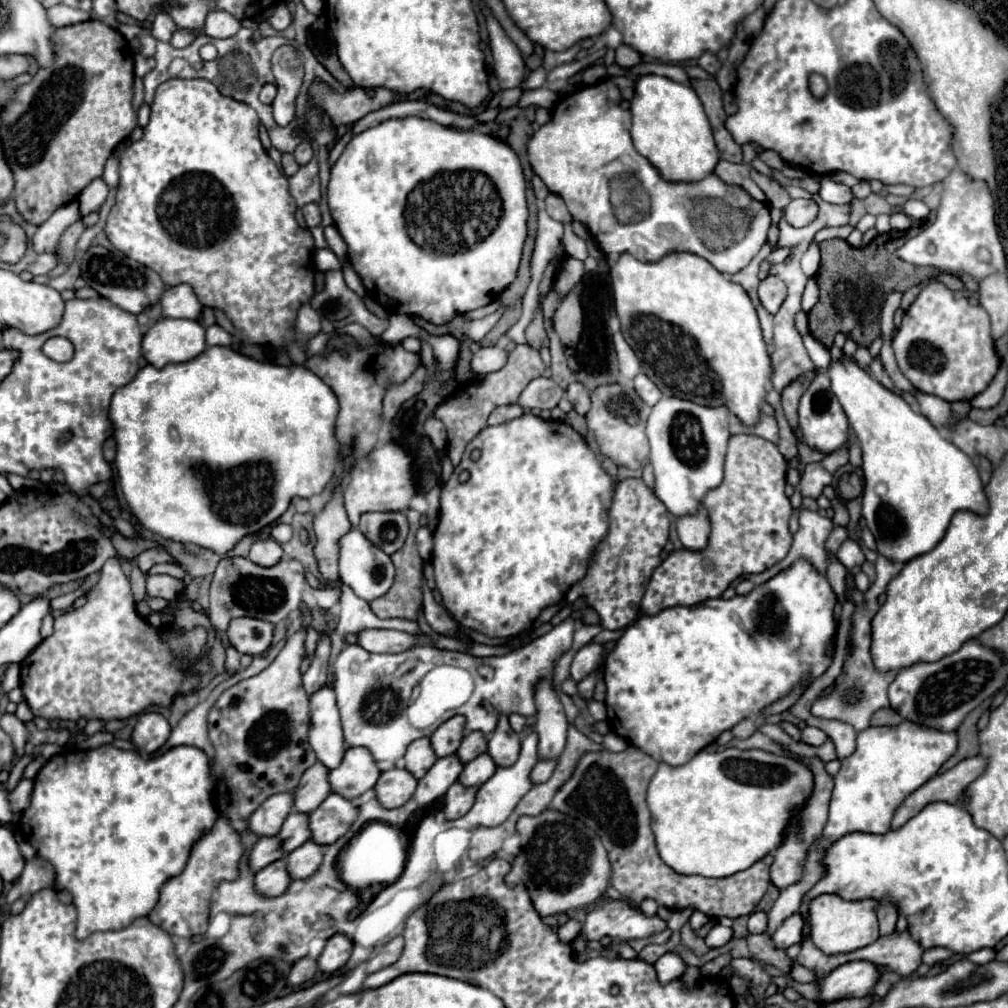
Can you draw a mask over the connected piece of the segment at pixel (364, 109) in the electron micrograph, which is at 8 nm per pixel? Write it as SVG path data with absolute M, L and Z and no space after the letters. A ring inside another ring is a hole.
M313 85L309 91L309 97L313 105L323 107L331 115L335 125L341 125L341 123L351 125L359 121L363 115L377 111L379 107L385 107L396 101L408 100L408 95L393 93L383 87L377 87L375 97L369 97L365 89L361 87L355 87L345 93L335 93L327 85Z

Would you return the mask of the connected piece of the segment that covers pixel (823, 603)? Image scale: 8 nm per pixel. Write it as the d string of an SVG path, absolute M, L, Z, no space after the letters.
M797 559L787 571L757 585L747 595L733 599L709 599L695 607L671 607L657 615L643 615L625 629L605 661L607 721L615 735L627 739L659 763L683 765L695 753L711 745L735 723L759 713L763 707L801 687L805 677L813 681L831 665L831 641L837 631L833 609L837 595L825 575L819 575L807 559Z

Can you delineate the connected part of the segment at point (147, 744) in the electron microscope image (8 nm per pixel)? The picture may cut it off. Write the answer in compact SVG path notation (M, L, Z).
M143 713L133 729L131 741L135 743L137 751L155 753L169 737L171 727L161 713Z

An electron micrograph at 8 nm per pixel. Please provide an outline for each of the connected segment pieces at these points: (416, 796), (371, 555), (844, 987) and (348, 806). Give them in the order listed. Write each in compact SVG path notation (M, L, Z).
M455 755L437 759L435 765L427 771L425 779L419 779L417 783L417 789L413 793L413 801L417 803L417 807L427 807L431 801L445 795L447 789L457 781L461 771L463 765Z
M353 529L347 535L341 537L339 541L341 545L341 557L339 557L339 577L341 583L349 585L355 595L359 595L365 601L373 601L381 595L385 595L391 585L393 585L393 577L395 577L395 569L391 563L391 557L385 551L379 551L379 547L375 547L361 531Z
M851 961L833 969L819 981L819 1001L829 1005L849 997L865 997L879 979L879 969L869 961Z
M331 793L313 813L309 813L311 841L319 845L331 845L347 833L357 819L357 805L341 795Z

